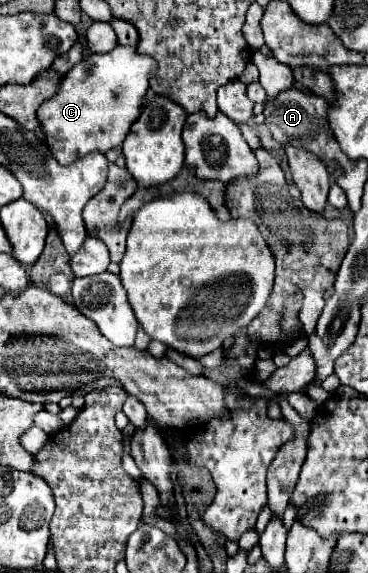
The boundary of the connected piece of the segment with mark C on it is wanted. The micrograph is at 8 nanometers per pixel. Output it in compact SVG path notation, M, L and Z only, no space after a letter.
M121 45L109 53L87 55L79 61L61 79L57 95L37 109L37 119L55 159L69 165L87 153L105 153L121 145L129 127L141 115L141 99L149 89L149 79L155 67L157 63L147 55L139 55L135 47Z

